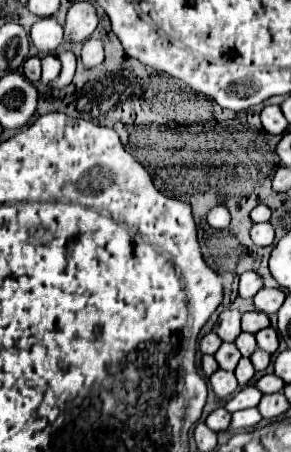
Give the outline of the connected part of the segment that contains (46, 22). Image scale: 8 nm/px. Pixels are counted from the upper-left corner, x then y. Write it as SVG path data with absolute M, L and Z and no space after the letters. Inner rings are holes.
M40 18L30 30L30 38L42 54L54 52L62 44L62 36L62 24L58 24L54 18Z

